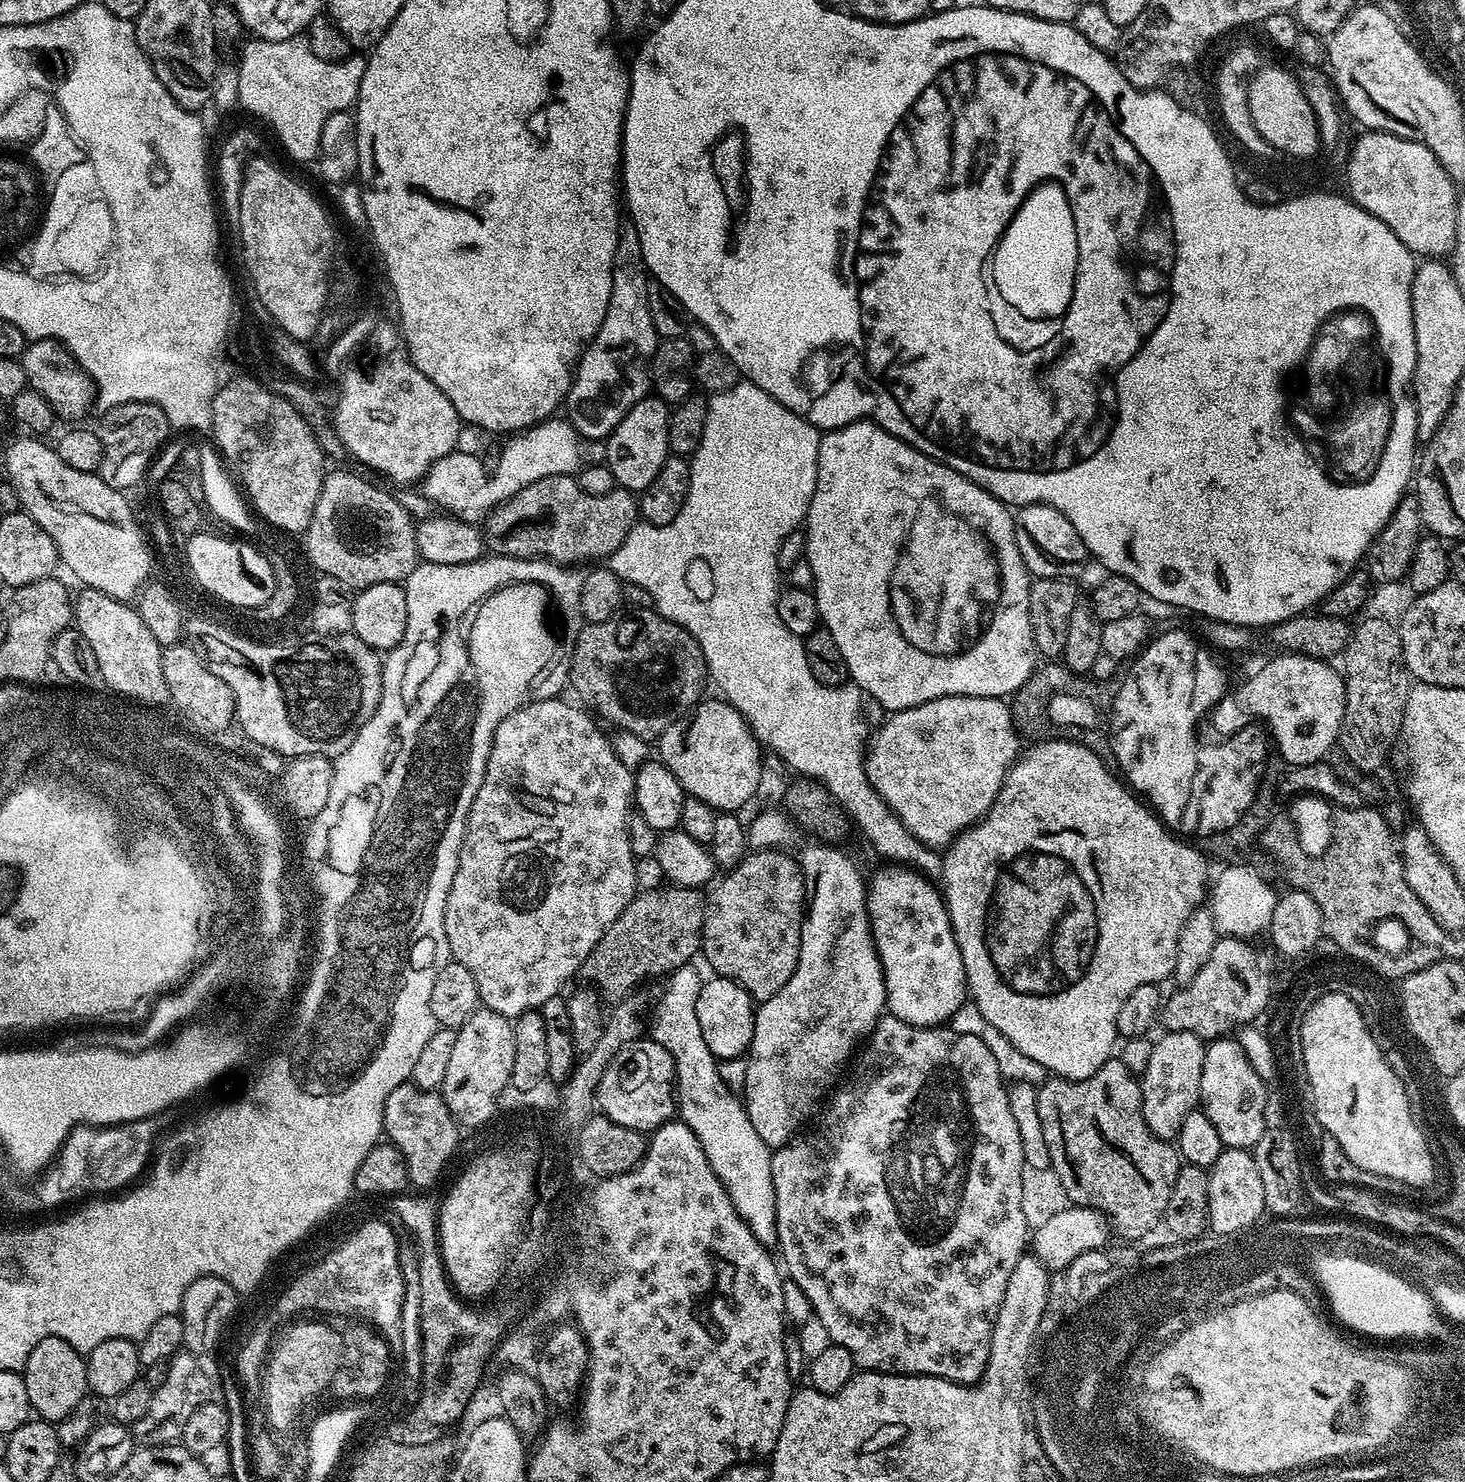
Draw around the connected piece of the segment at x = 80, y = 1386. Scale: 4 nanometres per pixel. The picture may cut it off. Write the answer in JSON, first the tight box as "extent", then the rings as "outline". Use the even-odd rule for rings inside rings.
{"extent":[22,1336,89,1422],"outline":[[[47,1336],[30,1350],[22,1375],[26,1382],[26,1394],[30,1398],[33,1413],[41,1420],[55,1422],[66,1418],[84,1396],[89,1395],[88,1366],[85,1357],[70,1342],[57,1336]]]}

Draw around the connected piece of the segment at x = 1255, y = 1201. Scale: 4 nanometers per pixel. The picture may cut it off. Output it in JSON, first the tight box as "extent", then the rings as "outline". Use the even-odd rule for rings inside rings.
{"extent":[1208,1148,1266,1235],"outline":[[[1225,1148],[1213,1162],[1208,1174],[1208,1226],[1220,1235],[1232,1229],[1246,1230],[1265,1215],[1266,1186],[1261,1163],[1246,1148]]]}

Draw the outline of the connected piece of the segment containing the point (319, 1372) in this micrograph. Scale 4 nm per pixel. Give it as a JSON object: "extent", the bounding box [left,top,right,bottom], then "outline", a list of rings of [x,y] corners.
{"extent":[262,1318,343,1434],"outline":[[[316,1318],[308,1319],[312,1320],[305,1324],[289,1323],[279,1333],[263,1367],[262,1389],[264,1388],[265,1406],[263,1405],[262,1411],[267,1427],[276,1434],[286,1431],[315,1396],[322,1395],[324,1391],[327,1393],[337,1372],[341,1371],[340,1355],[343,1344],[337,1343],[336,1335],[327,1330],[326,1322],[318,1322],[316,1320],[319,1319]]]}

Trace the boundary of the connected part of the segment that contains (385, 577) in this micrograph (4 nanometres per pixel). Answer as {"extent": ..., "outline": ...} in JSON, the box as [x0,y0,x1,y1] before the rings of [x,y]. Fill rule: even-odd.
{"extent":[303,471,421,590],"outline":[[[329,471],[322,482],[312,520],[303,537],[304,548],[308,551],[309,562],[317,568],[317,573],[338,578],[353,590],[369,588],[375,584],[400,584],[421,563],[416,525],[417,521],[397,502],[391,491],[388,493],[386,489],[363,480],[356,472]]]}

